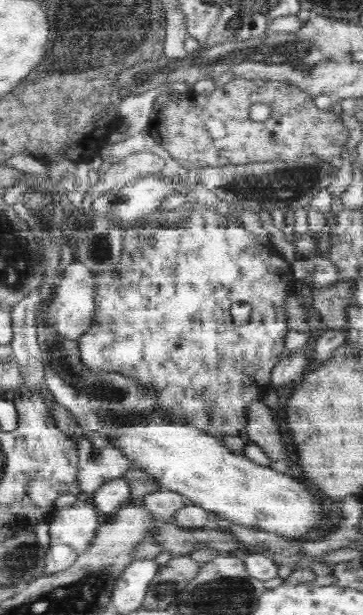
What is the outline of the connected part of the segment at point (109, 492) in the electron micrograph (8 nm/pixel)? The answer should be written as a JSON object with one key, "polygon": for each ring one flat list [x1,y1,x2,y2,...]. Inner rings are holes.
{"polygon":[[116,476,102,484,91,498,104,518,122,503,129,501,132,498,131,494,131,482,125,476]]}

